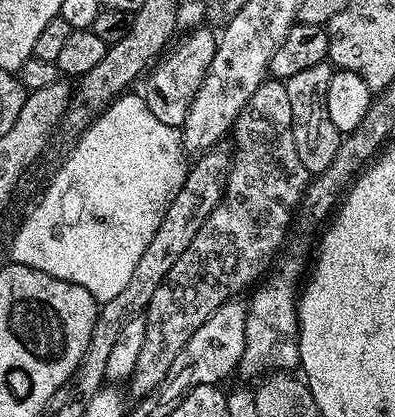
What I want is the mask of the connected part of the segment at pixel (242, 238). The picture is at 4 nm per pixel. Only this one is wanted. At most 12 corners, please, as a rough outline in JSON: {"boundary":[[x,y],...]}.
{"boundary":[[266,78],[233,124],[225,196],[143,312],[134,400],[261,279],[311,178]]}

